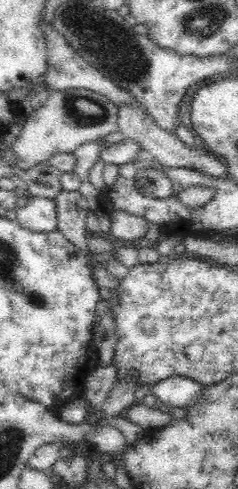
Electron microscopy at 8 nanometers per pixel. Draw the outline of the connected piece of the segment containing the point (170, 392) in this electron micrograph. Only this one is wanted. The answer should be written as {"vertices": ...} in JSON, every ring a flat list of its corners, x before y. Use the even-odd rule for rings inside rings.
{"vertices":[[174,375,160,382,152,383,147,391,167,407,187,407,191,403,197,403,201,391,205,389,203,383,197,383,190,377]]}

